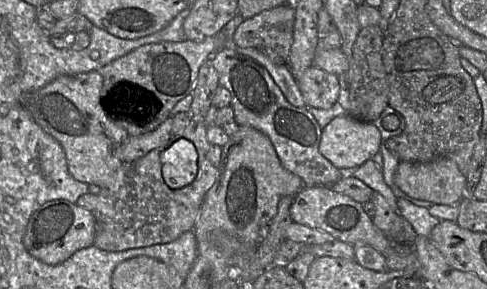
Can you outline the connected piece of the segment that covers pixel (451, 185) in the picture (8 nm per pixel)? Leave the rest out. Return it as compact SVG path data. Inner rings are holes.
M438 158L427 163L400 161L394 183L406 195L432 204L455 205L465 197L465 175L457 163L449 158Z

